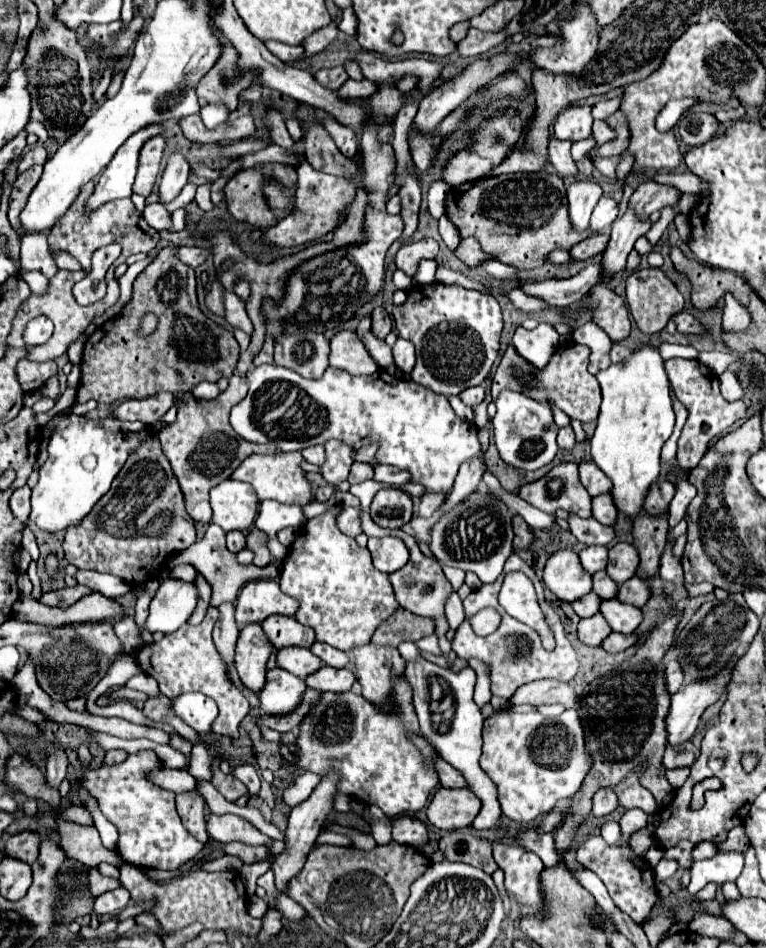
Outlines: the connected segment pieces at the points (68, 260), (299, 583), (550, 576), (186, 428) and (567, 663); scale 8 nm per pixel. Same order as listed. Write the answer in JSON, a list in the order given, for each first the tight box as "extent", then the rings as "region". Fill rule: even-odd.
[{"extent":[55,253,81,271],"region":[[[57,253],[55,255],[55,261],[57,261],[57,267],[61,267],[61,269],[69,269],[69,271],[81,269],[79,263],[71,255],[67,255],[67,253]]]},{"extent":[279,505,399,651],"region":[[[337,505],[301,527],[281,565],[279,585],[283,593],[299,601],[295,619],[313,627],[317,641],[341,651],[351,651],[357,645],[367,645],[375,629],[387,621],[399,605],[389,585],[389,575],[373,567],[369,549],[359,547],[337,529],[335,511],[339,511]]]},{"extent":[543,551,591,603],"region":[[[557,551],[547,559],[543,569],[545,587],[561,601],[573,603],[591,591],[591,575],[579,563],[575,551]]]},{"extent":[159,375,275,523],"region":[[[239,375],[229,379],[229,387],[219,393],[211,401],[195,399],[191,393],[181,393],[181,405],[177,405],[177,421],[171,423],[167,429],[161,431],[159,441],[163,453],[171,461],[173,473],[179,479],[179,485],[185,495],[187,513],[201,523],[211,521],[211,507],[209,507],[209,489],[217,483],[229,479],[237,469],[239,461],[249,457],[251,453],[275,453],[275,445],[257,445],[249,441],[241,441],[229,423],[229,411],[233,403],[241,401],[247,393],[247,381]]]},{"extent":[453,553,579,699],"region":[[[513,553],[513,555],[509,557],[509,561],[505,563],[503,575],[501,575],[495,583],[491,583],[491,585],[481,585],[479,589],[471,591],[471,595],[463,601],[463,607],[465,607],[465,621],[463,621],[463,623],[459,625],[459,629],[455,631],[453,651],[455,651],[461,659],[471,659],[471,657],[475,657],[475,659],[483,661],[483,663],[489,667],[491,693],[493,693],[493,695],[499,695],[499,697],[503,697],[503,699],[509,699],[509,697],[515,693],[515,689],[521,687],[523,683],[529,683],[529,681],[535,681],[535,679],[545,679],[545,677],[557,679],[557,681],[571,681],[571,679],[575,677],[577,669],[579,669],[577,655],[575,655],[571,643],[569,643],[567,637],[565,637],[561,619],[559,619],[557,613],[551,609],[551,605],[545,601],[543,589],[545,589],[545,587],[543,587],[541,579],[537,579],[535,571],[533,571],[519,555]],[[509,571],[521,571],[521,573],[525,573],[525,575],[533,581],[535,591],[537,591],[537,597],[539,597],[541,611],[543,611],[543,615],[545,615],[545,619],[547,619],[547,625],[551,627],[551,631],[553,631],[553,635],[555,635],[555,649],[553,649],[553,651],[543,649],[543,645],[541,645],[541,635],[539,635],[535,629],[531,629],[529,625],[525,625],[525,623],[513,619],[511,615],[507,615],[505,609],[501,609],[501,605],[497,603],[497,593],[499,593],[499,589],[501,589],[503,577],[505,577]],[[485,607],[493,607],[493,609],[501,615],[501,625],[497,627],[495,633],[491,633],[491,635],[487,635],[487,637],[479,637],[479,635],[473,633],[469,619],[471,619],[475,613],[479,613],[481,609],[485,609]]]}]

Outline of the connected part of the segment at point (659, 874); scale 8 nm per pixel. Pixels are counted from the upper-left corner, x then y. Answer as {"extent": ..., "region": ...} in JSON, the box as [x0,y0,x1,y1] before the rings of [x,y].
{"extent":[655,859,677,883],"region":[[[661,859],[657,865],[655,865],[655,881],[657,883],[661,883],[661,881],[665,881],[667,877],[671,877],[675,871],[677,871],[677,863],[675,861],[665,861],[665,859]]]}

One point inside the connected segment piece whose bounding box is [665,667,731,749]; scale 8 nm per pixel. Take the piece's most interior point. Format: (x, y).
(686, 707)

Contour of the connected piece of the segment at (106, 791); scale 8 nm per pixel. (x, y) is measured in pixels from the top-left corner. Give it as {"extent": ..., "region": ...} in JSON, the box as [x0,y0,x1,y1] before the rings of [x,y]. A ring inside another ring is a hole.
{"extent":[81,751,203,871],"region":[[[141,751],[129,755],[123,763],[115,767],[85,771],[81,783],[97,799],[101,813],[117,827],[117,851],[123,861],[139,867],[177,871],[203,849],[203,843],[191,837],[189,831],[183,827],[175,809],[175,793],[165,791],[145,779],[145,773],[155,769],[157,765],[159,759],[153,751]]]}

